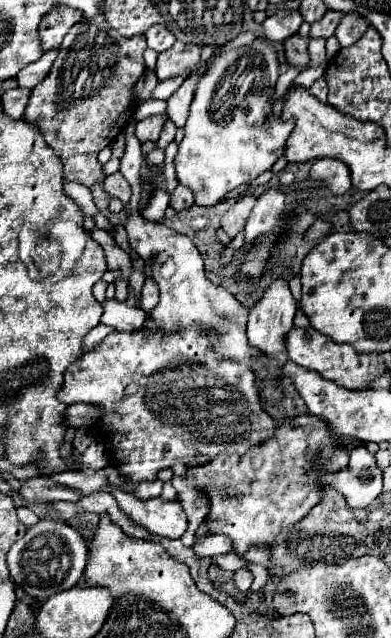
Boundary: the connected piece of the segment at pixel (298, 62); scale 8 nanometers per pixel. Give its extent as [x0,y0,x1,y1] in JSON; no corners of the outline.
[284,34,310,70]

